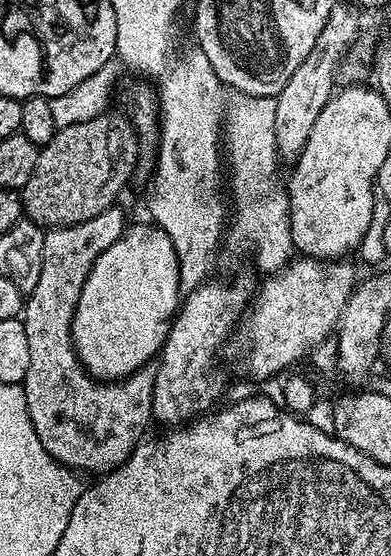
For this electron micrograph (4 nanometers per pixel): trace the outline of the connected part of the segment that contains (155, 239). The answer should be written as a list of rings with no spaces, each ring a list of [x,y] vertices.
[[[140,222],[137,226],[129,225],[124,235],[114,240],[98,260],[94,260],[86,276],[86,284],[82,284],[82,296],[78,296],[72,321],[72,343],[78,360],[97,380],[115,382],[129,378],[138,368],[149,365],[163,350],[168,328],[181,303],[179,260],[170,236],[155,224],[147,226]]]

